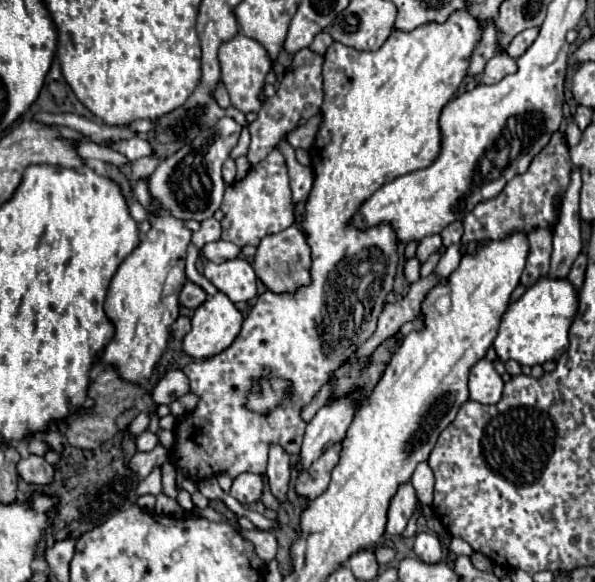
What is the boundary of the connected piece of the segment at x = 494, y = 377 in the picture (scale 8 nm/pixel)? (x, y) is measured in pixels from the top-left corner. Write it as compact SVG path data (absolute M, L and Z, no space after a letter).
M480 359L470 369L468 391L470 391L472 401L478 401L482 405L494 405L502 397L502 387L504 387L504 381L500 379L500 375L496 373L490 361Z

